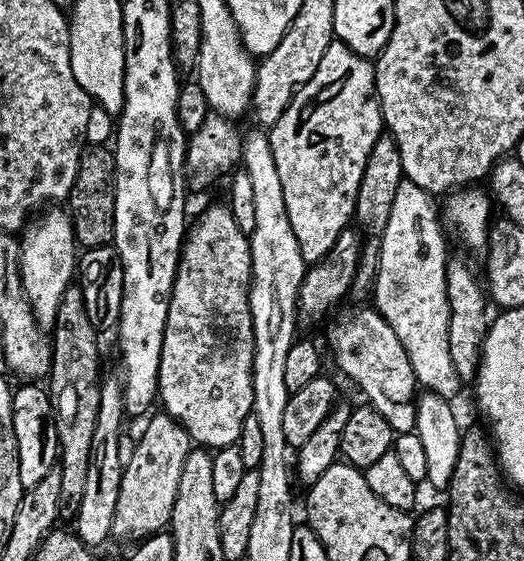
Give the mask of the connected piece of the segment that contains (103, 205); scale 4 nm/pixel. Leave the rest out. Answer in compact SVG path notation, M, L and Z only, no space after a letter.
M89 145L81 153L72 190L66 199L66 210L72 219L72 230L81 247L107 246L114 236L114 192L116 191L116 155L107 145Z

